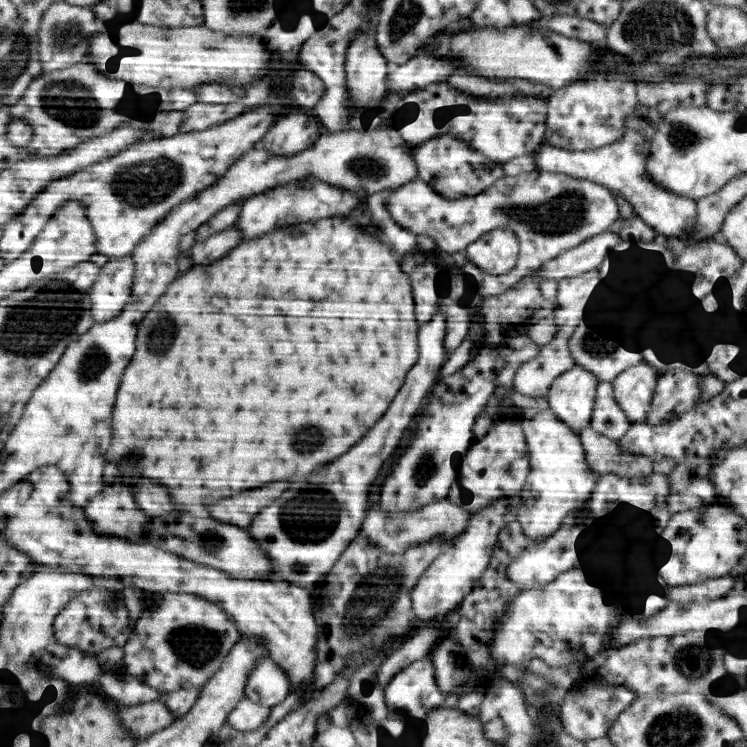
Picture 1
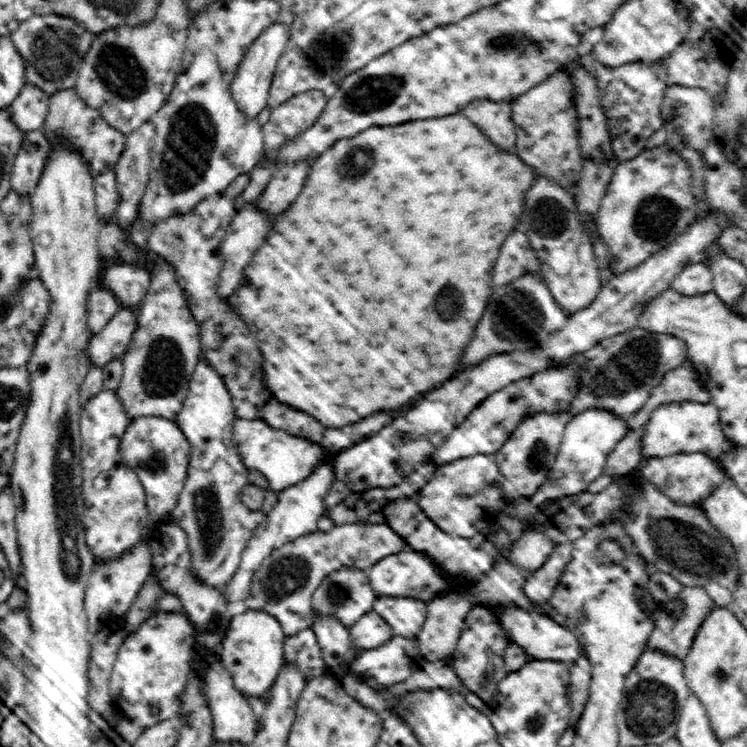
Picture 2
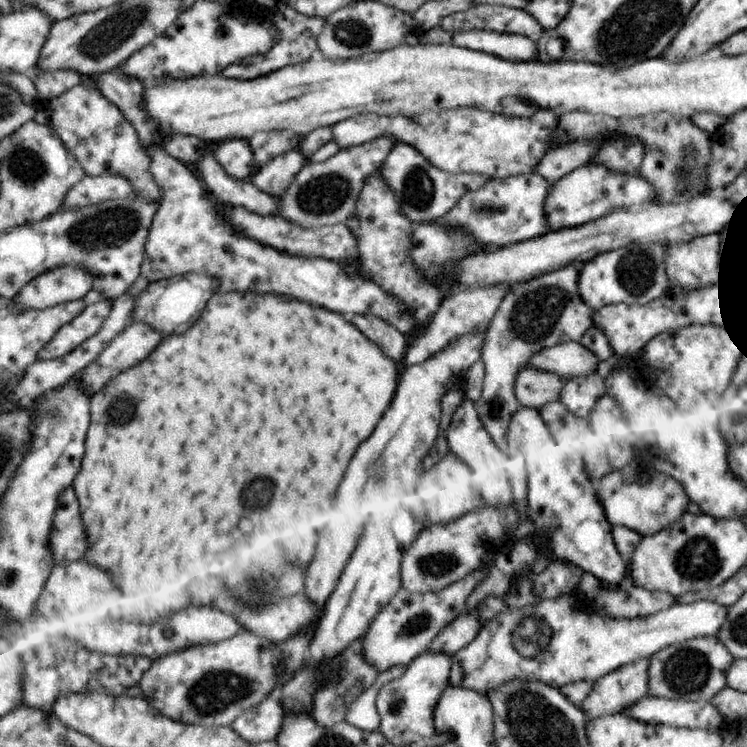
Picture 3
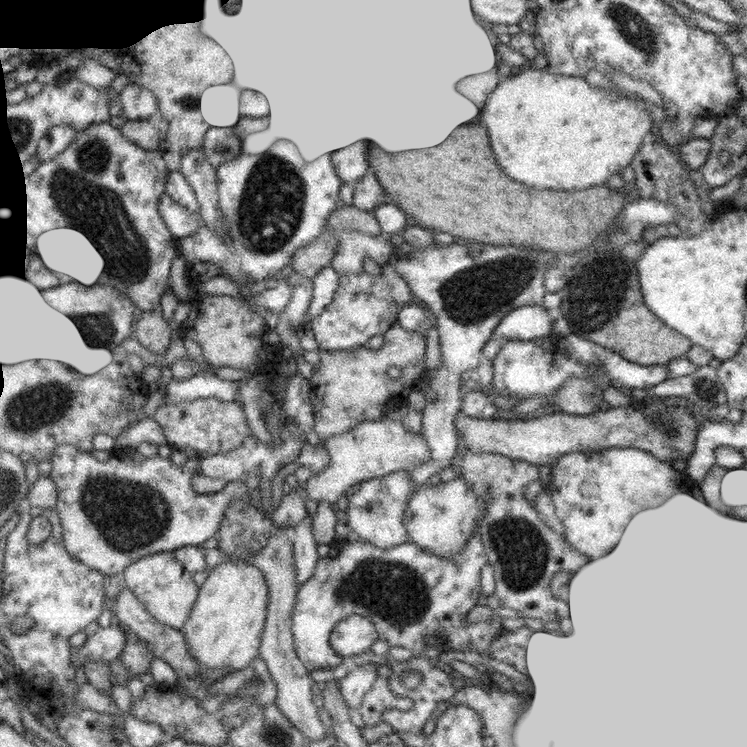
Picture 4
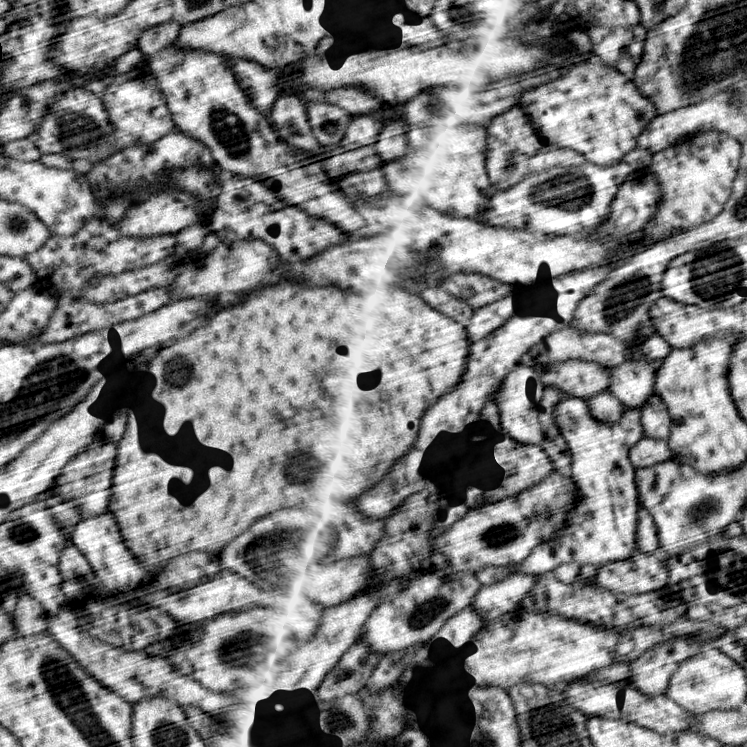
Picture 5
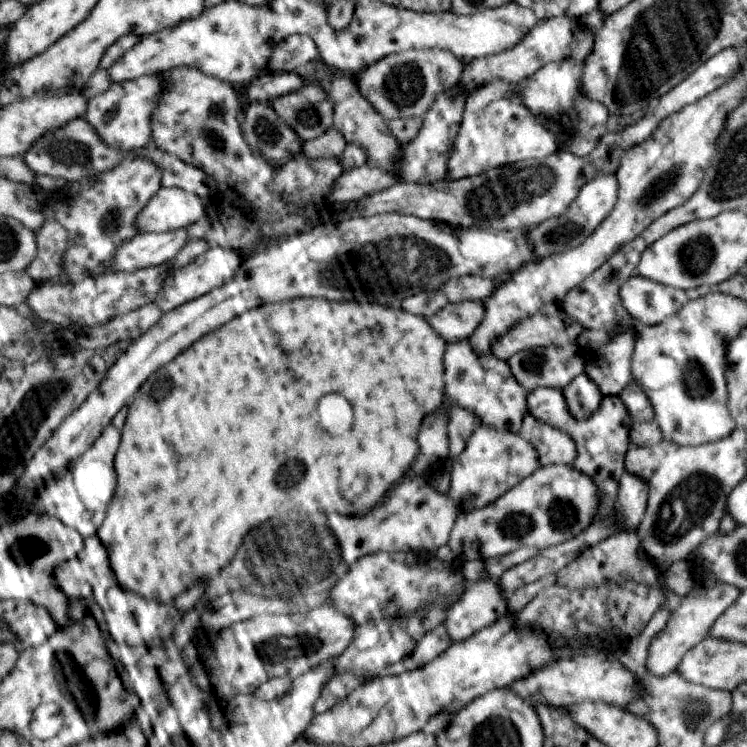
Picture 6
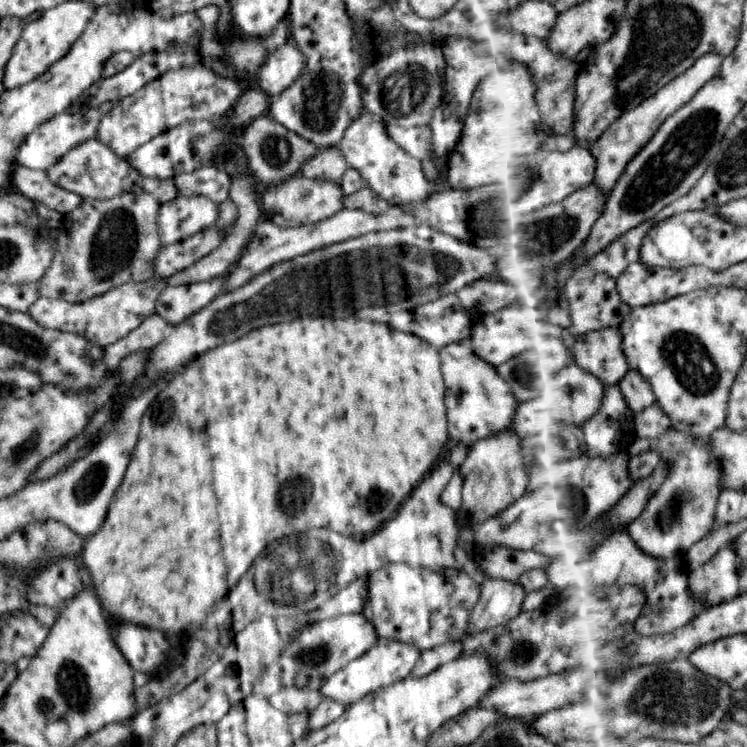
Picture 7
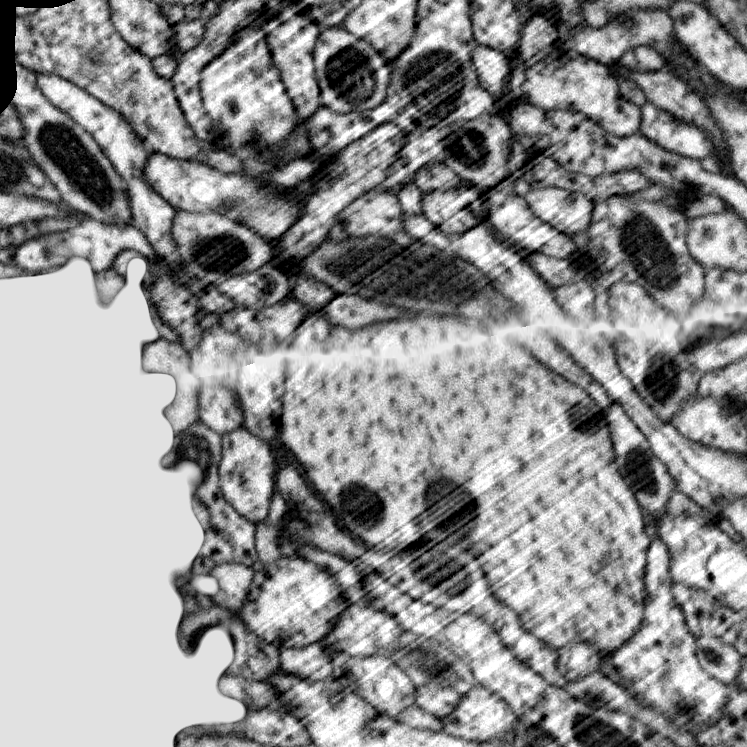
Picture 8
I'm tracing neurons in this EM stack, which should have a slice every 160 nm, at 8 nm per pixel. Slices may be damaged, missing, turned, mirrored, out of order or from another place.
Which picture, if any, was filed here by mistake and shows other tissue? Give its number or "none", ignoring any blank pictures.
4

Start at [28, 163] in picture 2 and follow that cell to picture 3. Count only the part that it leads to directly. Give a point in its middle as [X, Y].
[188, 236]

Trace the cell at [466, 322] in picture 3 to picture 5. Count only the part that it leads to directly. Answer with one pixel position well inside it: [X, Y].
[486, 322]

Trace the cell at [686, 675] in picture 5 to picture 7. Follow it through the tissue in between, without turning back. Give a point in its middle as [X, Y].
[737, 660]

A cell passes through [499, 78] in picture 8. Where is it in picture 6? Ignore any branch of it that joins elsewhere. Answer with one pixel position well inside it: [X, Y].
[293, 54]

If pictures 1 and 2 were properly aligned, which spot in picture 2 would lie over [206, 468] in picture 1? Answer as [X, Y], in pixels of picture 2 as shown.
[473, 209]

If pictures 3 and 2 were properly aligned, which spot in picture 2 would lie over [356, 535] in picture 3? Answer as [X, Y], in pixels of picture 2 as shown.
[507, 384]

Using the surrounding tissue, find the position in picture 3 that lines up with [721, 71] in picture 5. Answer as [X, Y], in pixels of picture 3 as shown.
[619, 68]

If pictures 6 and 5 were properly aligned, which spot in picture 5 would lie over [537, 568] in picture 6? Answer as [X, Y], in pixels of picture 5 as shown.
[540, 576]

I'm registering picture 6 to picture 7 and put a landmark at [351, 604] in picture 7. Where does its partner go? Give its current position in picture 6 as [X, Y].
[349, 595]

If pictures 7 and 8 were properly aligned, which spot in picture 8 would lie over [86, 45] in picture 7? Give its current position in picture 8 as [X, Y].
[671, 35]

